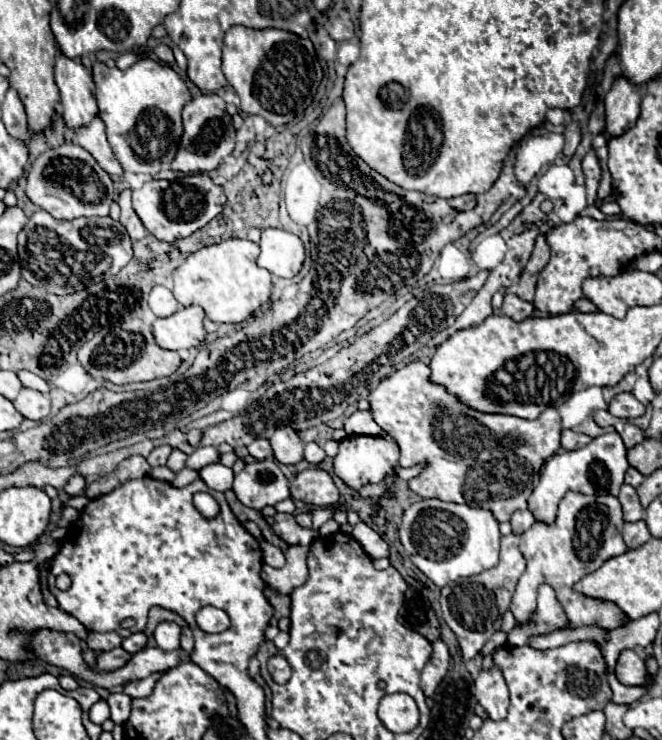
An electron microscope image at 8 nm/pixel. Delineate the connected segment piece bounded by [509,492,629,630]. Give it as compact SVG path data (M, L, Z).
M565 494L565 498L559 504L557 522L547 526L543 522L537 522L531 526L519 542L519 550L523 558L527 560L527 570L517 582L517 590L511 598L509 610L519 622L529 622L537 608L537 588L541 584L549 584L559 604L563 606L567 628L575 630L579 626L597 626L601 630L615 630L629 622L625 612L609 602L599 598L589 598L573 590L573 584L579 582L589 572L595 572L605 560L613 556L621 556L627 552L627 546L621 538L623 530L623 512L619 506L619 500L611 494L597 494L597 496L585 496L585 494Z

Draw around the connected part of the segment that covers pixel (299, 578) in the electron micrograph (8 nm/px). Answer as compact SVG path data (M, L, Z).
M289 546L285 554L287 564L283 568L271 568L263 564L263 582L283 596L289 596L295 588L303 586L303 582L307 582L307 550L307 546Z

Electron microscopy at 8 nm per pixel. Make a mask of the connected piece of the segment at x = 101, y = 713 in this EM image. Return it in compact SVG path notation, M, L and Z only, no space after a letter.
M103 698L91 706L89 718L91 718L91 722L95 722L95 724L103 724L103 722L109 718L109 706L107 706L107 702L105 702Z

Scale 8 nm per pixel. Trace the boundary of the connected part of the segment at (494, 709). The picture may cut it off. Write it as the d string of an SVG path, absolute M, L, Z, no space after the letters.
M497 666L479 672L475 680L475 698L487 710L491 720L503 720L507 716L509 692L505 678Z

